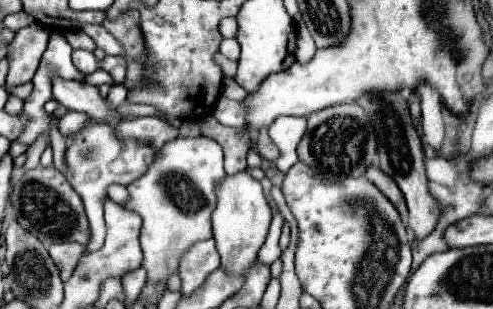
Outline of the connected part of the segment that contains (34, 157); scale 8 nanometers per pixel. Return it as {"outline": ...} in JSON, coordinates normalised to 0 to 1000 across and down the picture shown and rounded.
{"outline":[[[81,447],[81,460],[73,460],[73,472],[61,472],[53,485],[53,531],[45,537],[45,550],[65,550],[81,531],[81,498],[89,492],[89,479],[97,472],[97,447]]]}

